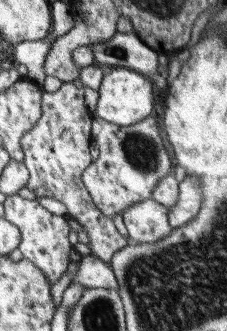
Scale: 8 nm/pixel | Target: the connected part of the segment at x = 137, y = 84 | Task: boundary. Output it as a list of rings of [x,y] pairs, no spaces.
[[[117,67],[109,71],[101,81],[99,87],[99,101],[94,112],[97,118],[110,124],[127,126],[139,123],[151,116],[153,108],[153,83],[149,78],[127,68]]]

